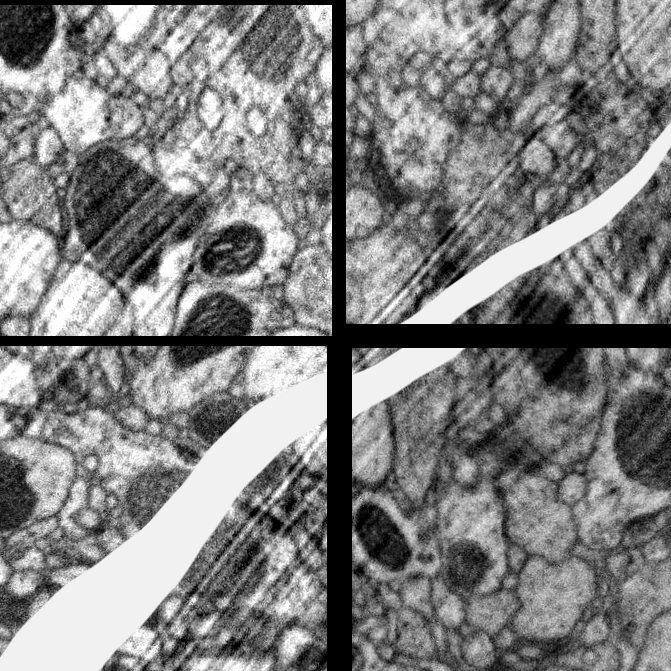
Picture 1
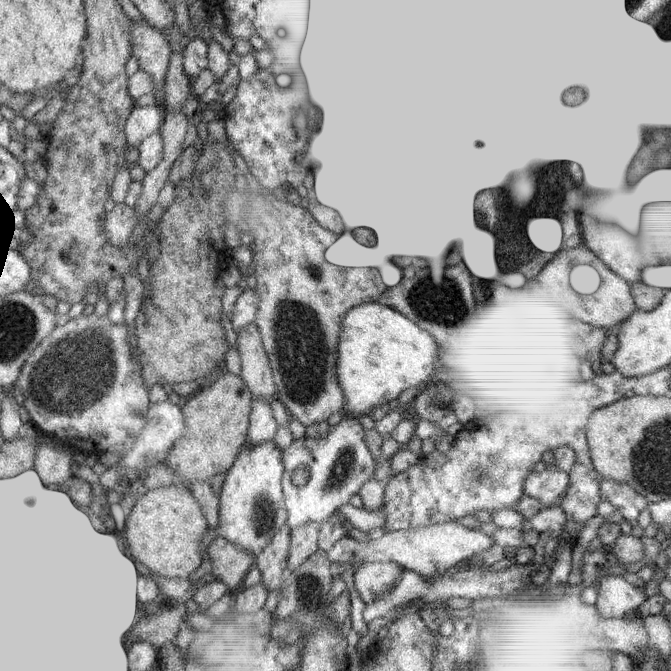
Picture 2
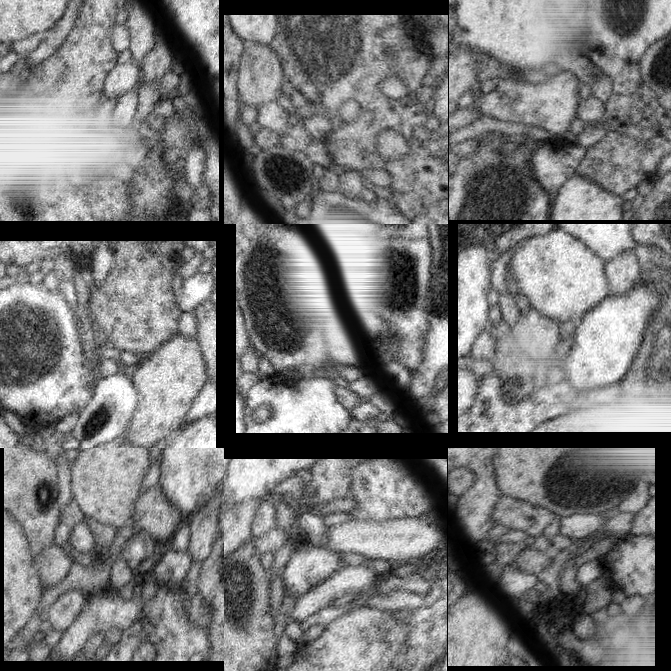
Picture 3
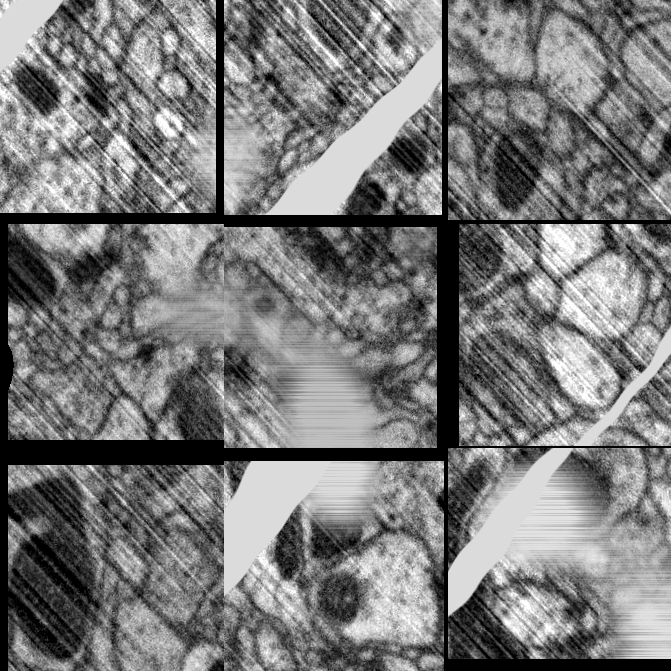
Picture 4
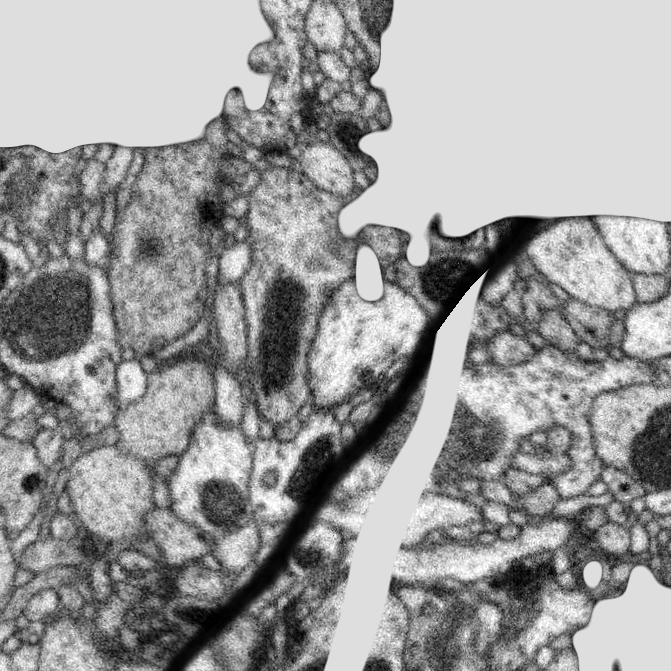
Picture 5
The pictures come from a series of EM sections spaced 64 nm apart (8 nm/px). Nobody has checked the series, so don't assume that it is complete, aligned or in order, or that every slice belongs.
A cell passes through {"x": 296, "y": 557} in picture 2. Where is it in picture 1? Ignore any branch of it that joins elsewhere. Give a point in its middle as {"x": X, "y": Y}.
{"x": 415, "y": 593}

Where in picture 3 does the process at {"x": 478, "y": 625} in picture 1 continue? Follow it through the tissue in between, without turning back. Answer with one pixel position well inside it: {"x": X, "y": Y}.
{"x": 149, "y": 510}

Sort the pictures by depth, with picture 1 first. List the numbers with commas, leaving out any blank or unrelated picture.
1, 5, 2, 3, 4

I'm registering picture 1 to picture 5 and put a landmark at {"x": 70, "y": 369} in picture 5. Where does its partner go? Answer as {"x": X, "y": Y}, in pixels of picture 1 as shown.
{"x": 634, "y": 494}

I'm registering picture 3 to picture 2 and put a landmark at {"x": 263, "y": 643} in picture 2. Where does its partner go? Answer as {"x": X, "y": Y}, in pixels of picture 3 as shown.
{"x": 184, "y": 612}

